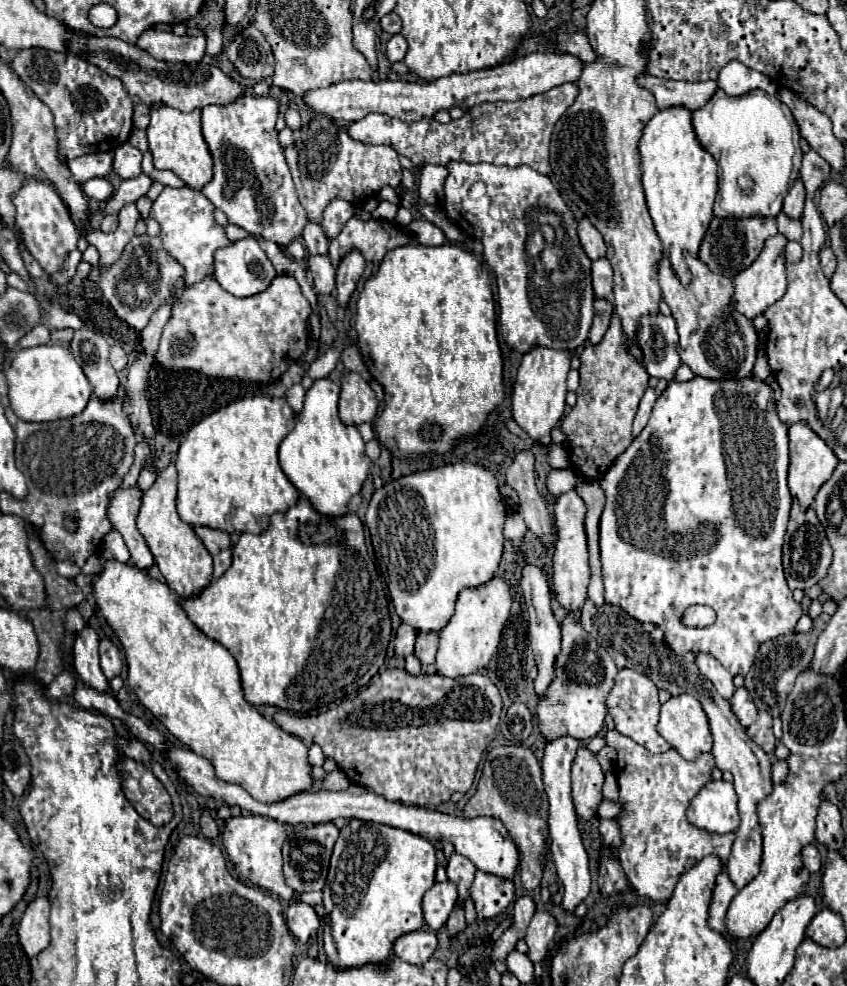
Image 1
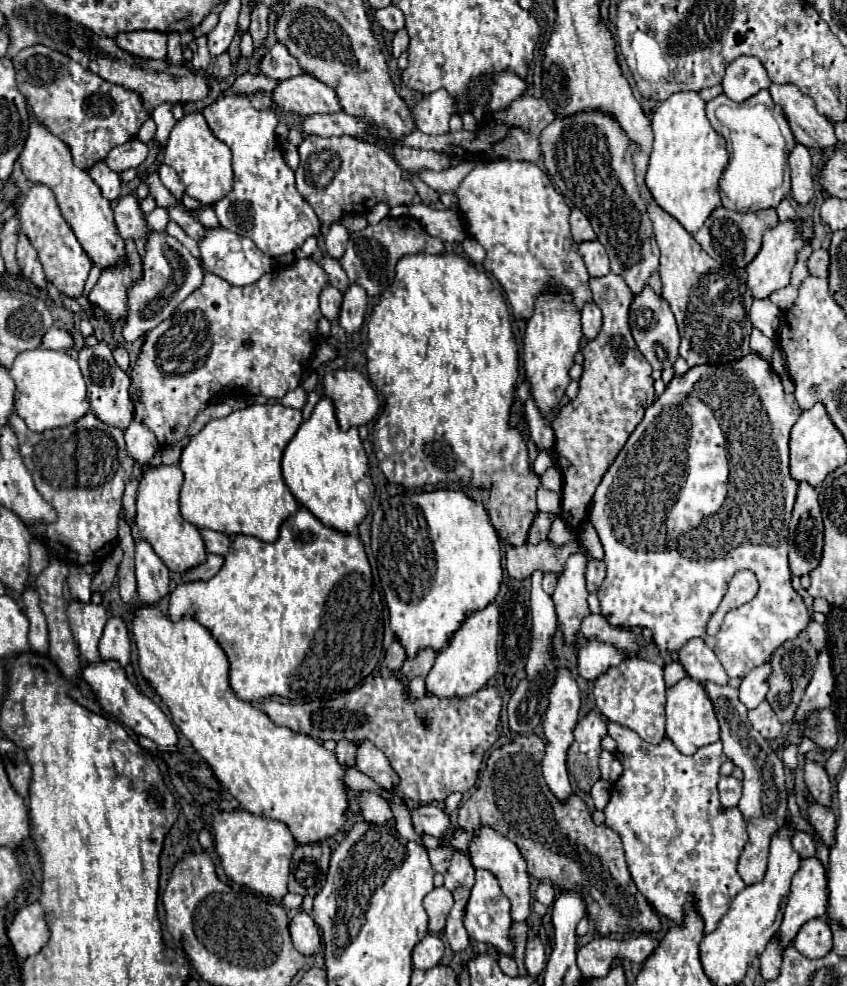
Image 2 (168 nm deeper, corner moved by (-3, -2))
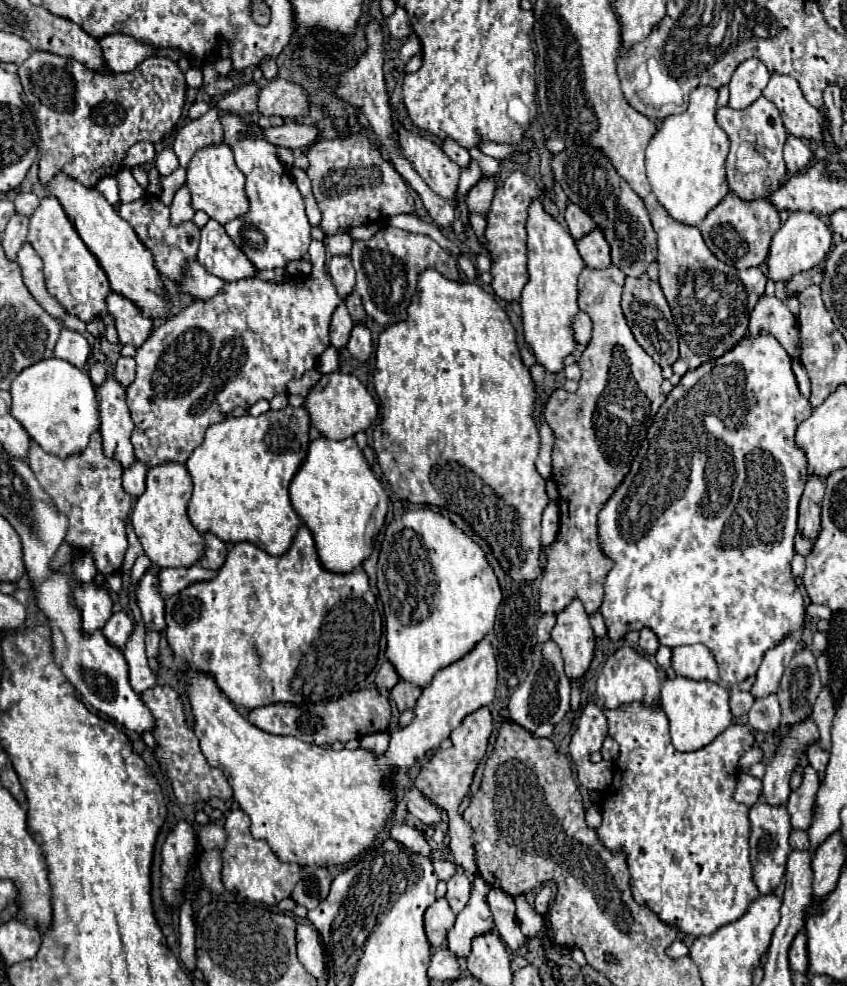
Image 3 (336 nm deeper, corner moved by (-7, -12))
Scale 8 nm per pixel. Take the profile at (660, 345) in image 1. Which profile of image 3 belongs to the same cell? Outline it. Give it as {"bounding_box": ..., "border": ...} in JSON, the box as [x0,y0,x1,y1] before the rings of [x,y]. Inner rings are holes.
{"bounding_box":[622,274,678,368],"border":[[[646,274],[640,278],[626,278],[622,294],[622,310],[636,342],[648,352],[648,356],[652,356],[652,360],[662,368],[672,366],[678,360],[678,334],[660,284],[652,282]]]}

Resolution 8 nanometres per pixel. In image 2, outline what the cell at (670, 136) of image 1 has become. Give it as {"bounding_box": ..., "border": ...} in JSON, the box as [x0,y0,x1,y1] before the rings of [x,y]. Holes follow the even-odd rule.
{"bounding_box":[646,92,728,232],"border":[[[676,92],[660,102],[652,116],[654,146],[648,160],[646,186],[654,200],[670,216],[674,216],[688,232],[698,232],[714,208],[720,206],[718,180],[728,164],[724,136],[716,134],[704,112],[706,102],[698,92]]]}

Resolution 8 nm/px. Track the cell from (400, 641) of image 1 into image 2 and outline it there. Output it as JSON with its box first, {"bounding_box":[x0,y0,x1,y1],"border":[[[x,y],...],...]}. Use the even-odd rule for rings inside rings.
{"bounding_box":[384,640,406,670],"border":[[[394,640],[390,644],[390,648],[386,650],[386,656],[384,656],[384,664],[390,668],[390,670],[400,670],[402,664],[406,660],[406,654],[404,654],[404,648],[400,646],[398,640]]]}

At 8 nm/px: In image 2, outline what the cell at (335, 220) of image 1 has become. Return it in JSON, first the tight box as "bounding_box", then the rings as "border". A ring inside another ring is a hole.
{"bounding_box":[324,222,348,260],"border":[[[340,222],[332,224],[326,238],[324,238],[324,242],[326,242],[326,254],[332,254],[332,258],[340,260],[344,250],[346,250],[346,242],[348,242],[346,228]]]}

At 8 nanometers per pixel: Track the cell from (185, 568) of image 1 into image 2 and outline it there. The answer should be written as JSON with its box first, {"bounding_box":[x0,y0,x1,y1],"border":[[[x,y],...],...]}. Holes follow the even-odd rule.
{"bounding_box":[136,464,206,574],"border":[[[178,464],[150,466],[144,470],[136,494],[136,526],[140,530],[140,536],[152,546],[152,550],[174,574],[182,574],[206,560],[206,548],[198,528],[180,516],[178,494],[182,480],[184,476]]]}

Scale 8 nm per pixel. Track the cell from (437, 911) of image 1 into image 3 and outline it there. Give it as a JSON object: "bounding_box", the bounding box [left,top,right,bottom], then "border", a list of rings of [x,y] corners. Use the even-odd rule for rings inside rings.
{"bounding_box":[424,898,456,948],"border":[[[446,898],[436,900],[424,914],[424,928],[426,928],[426,936],[430,940],[430,944],[434,948],[444,946],[446,942],[446,934],[448,930],[454,926],[456,914],[452,912],[450,904]]]}

